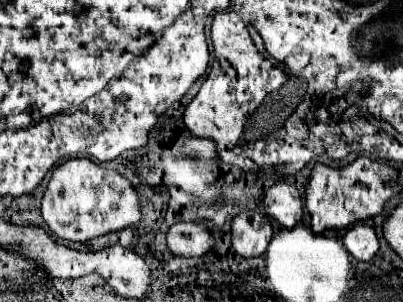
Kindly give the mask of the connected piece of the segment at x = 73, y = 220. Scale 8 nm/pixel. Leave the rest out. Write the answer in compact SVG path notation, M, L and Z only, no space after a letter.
M75 158L53 170L51 182L41 202L41 216L51 232L55 232L59 238L87 242L107 232L117 232L137 224L141 212L137 192L129 180L125 180L115 170L107 170L87 158Z

